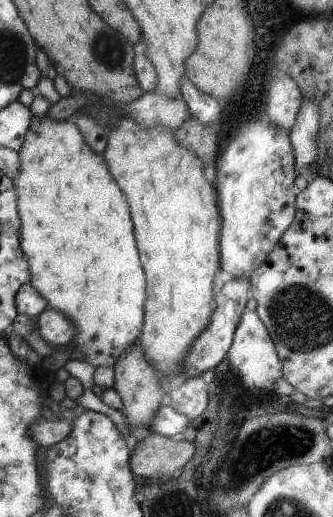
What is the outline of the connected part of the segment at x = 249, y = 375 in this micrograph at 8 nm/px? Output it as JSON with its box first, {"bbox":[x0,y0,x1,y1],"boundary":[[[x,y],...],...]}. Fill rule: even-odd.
{"bbox":[225,309,281,394],"boundary":[[[245,309],[241,314],[238,325],[232,334],[232,343],[225,358],[230,368],[237,370],[243,387],[254,394],[271,390],[272,383],[281,378],[281,361],[277,357],[271,339],[269,339],[267,329],[265,329],[255,311]]]}

